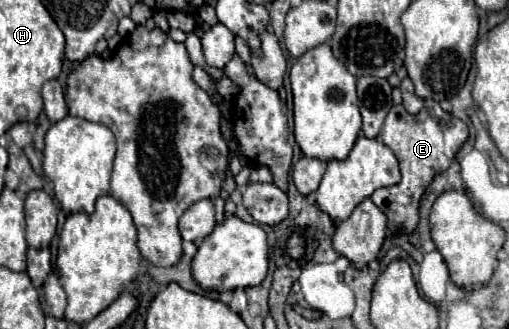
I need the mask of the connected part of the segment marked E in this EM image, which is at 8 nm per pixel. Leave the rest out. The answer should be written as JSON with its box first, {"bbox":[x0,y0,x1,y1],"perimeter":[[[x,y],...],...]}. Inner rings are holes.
{"bbox":[371,98,467,234],"perimeter":[[[433,98],[425,100],[425,106],[419,114],[409,114],[403,106],[393,106],[385,118],[385,124],[379,132],[379,140],[387,144],[399,160],[401,182],[375,190],[371,200],[387,216],[389,234],[411,234],[419,222],[419,200],[427,186],[433,182],[435,174],[449,168],[457,150],[467,140],[467,124],[453,114],[445,112],[439,102]]]}

